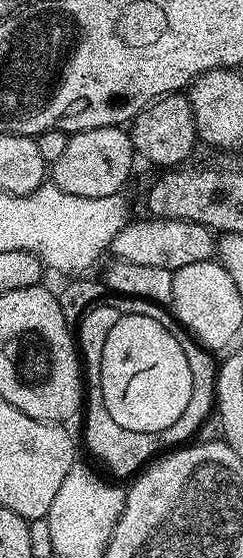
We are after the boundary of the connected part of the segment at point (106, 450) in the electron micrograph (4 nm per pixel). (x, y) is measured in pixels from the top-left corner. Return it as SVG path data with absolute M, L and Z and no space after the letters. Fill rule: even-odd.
M199 341L192 345L192 366L190 375L192 376L192 390L190 391L190 403L186 403L186 411L178 415L178 423L174 423L170 433L167 430L157 433L135 433L126 431L110 419L110 411L106 411L104 400L102 399L102 387L97 382L86 386L86 404L82 409L84 417L84 445L113 473L111 476L128 477L139 474L154 458L166 453L173 448L174 442L170 436L177 437L177 442L191 440L196 432L208 421L208 416L213 416L218 402L215 396L215 377L218 372L218 361L209 350L205 349Z

